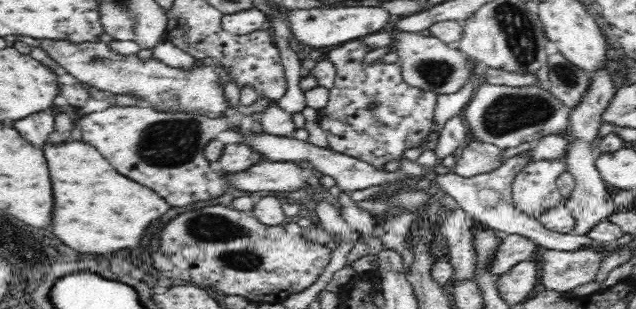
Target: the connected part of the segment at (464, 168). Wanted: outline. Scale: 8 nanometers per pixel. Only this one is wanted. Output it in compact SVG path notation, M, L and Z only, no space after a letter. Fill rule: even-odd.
M468 138L459 160L454 165L455 173L470 177L492 171L500 166L497 159L501 151L502 149L498 149L491 143Z

